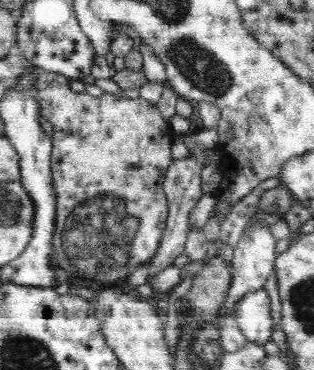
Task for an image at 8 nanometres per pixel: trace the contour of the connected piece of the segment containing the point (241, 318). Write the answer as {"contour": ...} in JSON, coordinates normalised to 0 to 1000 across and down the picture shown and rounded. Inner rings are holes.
{"contour":[[[841,776],[771,800],[742,832],[742,854],[783,919],[838,938],[863,914],[860,803]]]}

